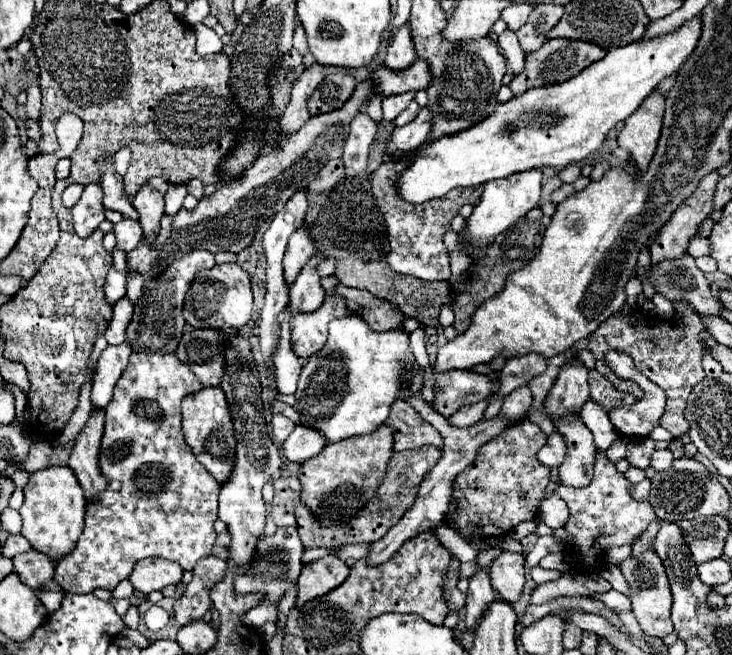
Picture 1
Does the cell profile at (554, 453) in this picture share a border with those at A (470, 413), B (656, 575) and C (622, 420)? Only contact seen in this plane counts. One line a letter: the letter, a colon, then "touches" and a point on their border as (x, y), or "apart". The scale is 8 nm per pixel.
A: apart
B: apart
C: apart

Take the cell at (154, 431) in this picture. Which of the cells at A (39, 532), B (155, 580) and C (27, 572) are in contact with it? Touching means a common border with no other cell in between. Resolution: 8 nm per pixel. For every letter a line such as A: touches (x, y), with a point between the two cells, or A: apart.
A: touches (78, 537)
B: touches (157, 556)
C: touches (54, 572)

